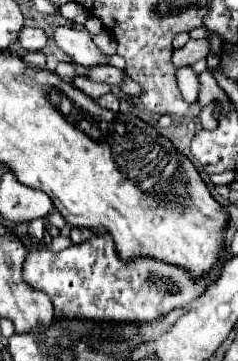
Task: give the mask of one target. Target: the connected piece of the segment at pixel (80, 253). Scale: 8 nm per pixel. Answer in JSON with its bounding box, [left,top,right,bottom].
[23,234,221,322]

